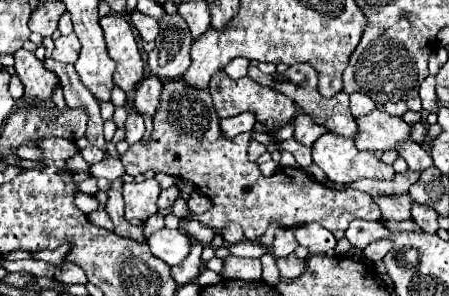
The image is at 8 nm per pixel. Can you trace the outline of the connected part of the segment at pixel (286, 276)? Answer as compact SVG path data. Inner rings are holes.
M289 254L285 258L279 258L277 266L279 266L279 272L281 272L283 280L293 280L293 278L299 278L303 274L305 260L299 260L293 254Z

